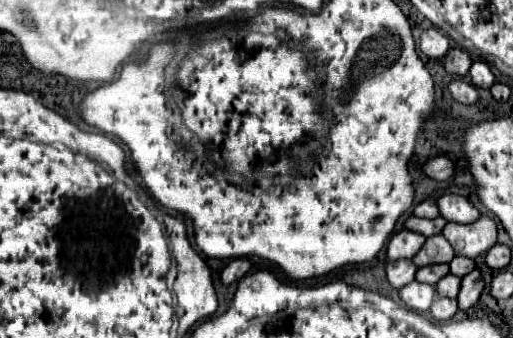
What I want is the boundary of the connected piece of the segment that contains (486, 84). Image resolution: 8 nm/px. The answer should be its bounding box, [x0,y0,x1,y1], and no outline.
[469,61,495,89]

